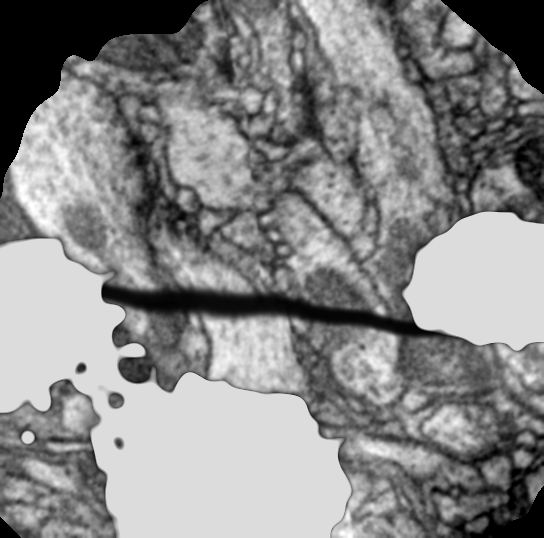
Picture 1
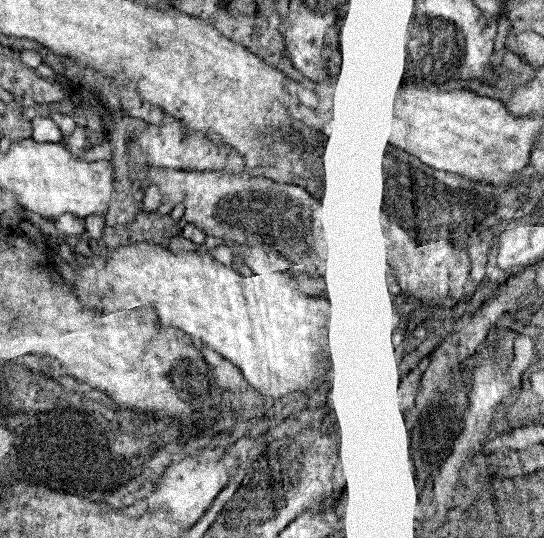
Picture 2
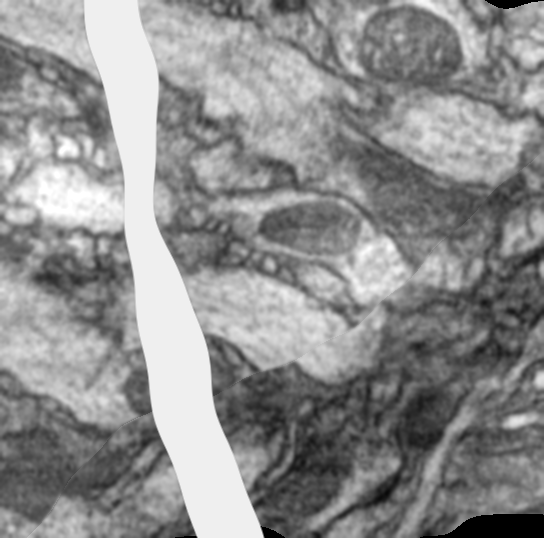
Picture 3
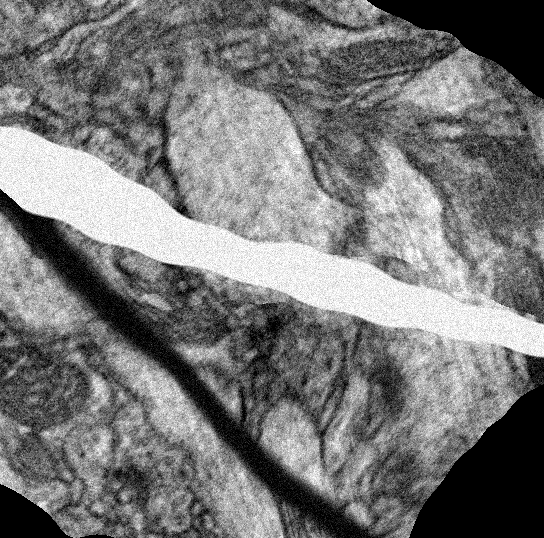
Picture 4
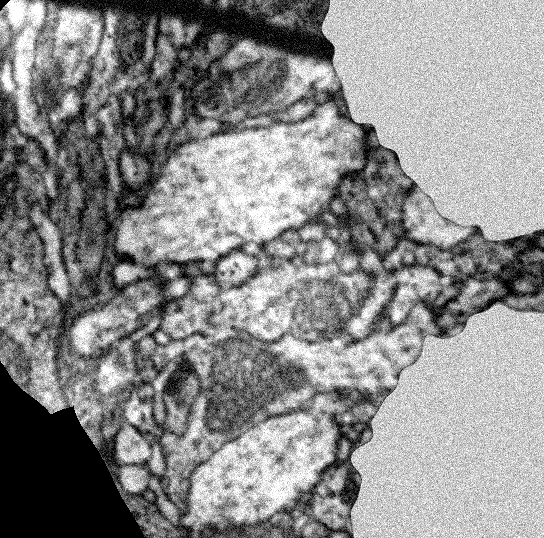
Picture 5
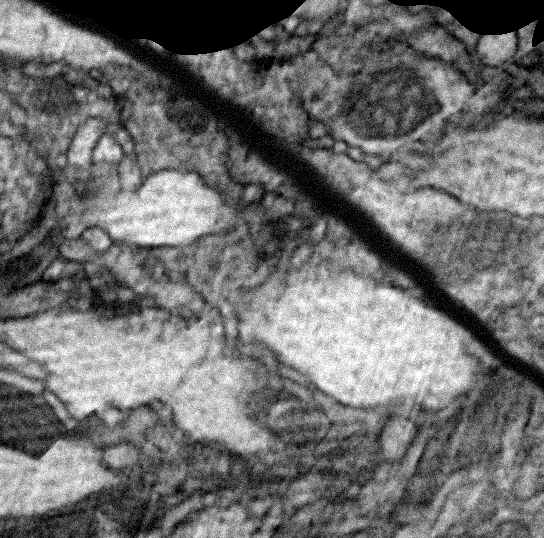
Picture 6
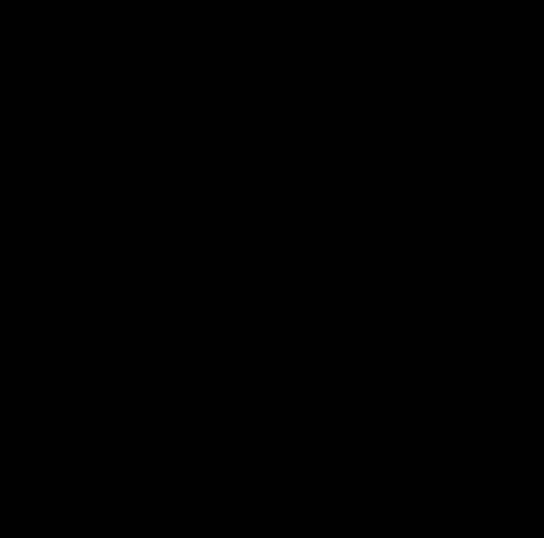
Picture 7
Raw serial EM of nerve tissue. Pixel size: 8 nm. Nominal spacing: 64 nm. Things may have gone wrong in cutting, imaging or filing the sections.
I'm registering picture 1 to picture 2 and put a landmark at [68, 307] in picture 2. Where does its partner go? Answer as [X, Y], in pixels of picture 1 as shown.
[141, 262]

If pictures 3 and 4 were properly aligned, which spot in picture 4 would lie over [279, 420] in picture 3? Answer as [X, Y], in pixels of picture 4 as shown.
[353, 112]

